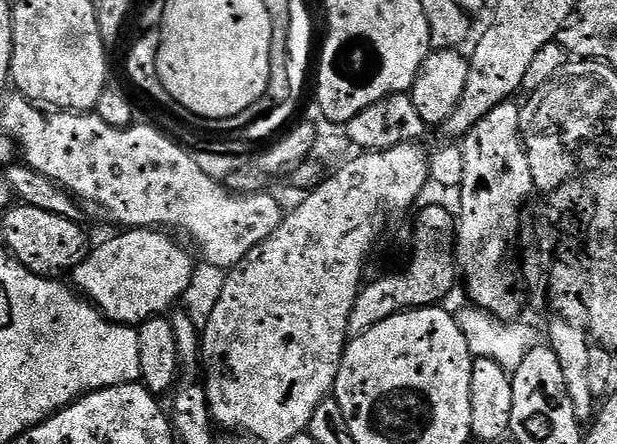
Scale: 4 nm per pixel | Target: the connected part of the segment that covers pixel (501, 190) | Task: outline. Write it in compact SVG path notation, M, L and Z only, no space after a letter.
M511 100L502 102L497 108L493 108L493 112L489 112L489 116L482 118L475 127L467 131L461 142L461 149L464 156L464 178L461 189L457 194L459 195L459 210L457 209L456 223L456 265L460 268L462 281L463 278L465 280L465 288L469 296L468 301L472 305L479 306L482 310L488 311L494 315L495 318L499 318L503 322L516 321L522 315L520 312L521 304L523 302L523 290L519 287L518 280L515 279L515 277L519 274L519 270L515 266L509 267L508 270L505 268L501 269L501 266L506 262L507 258L512 256L519 244L519 240L523 232L523 216L520 209L527 201L530 200L531 194L534 195L536 193L533 172L529 168L529 156L527 155L527 150L523 147L523 133L519 127L520 107L518 105L514 106L515 104L516 103Z

